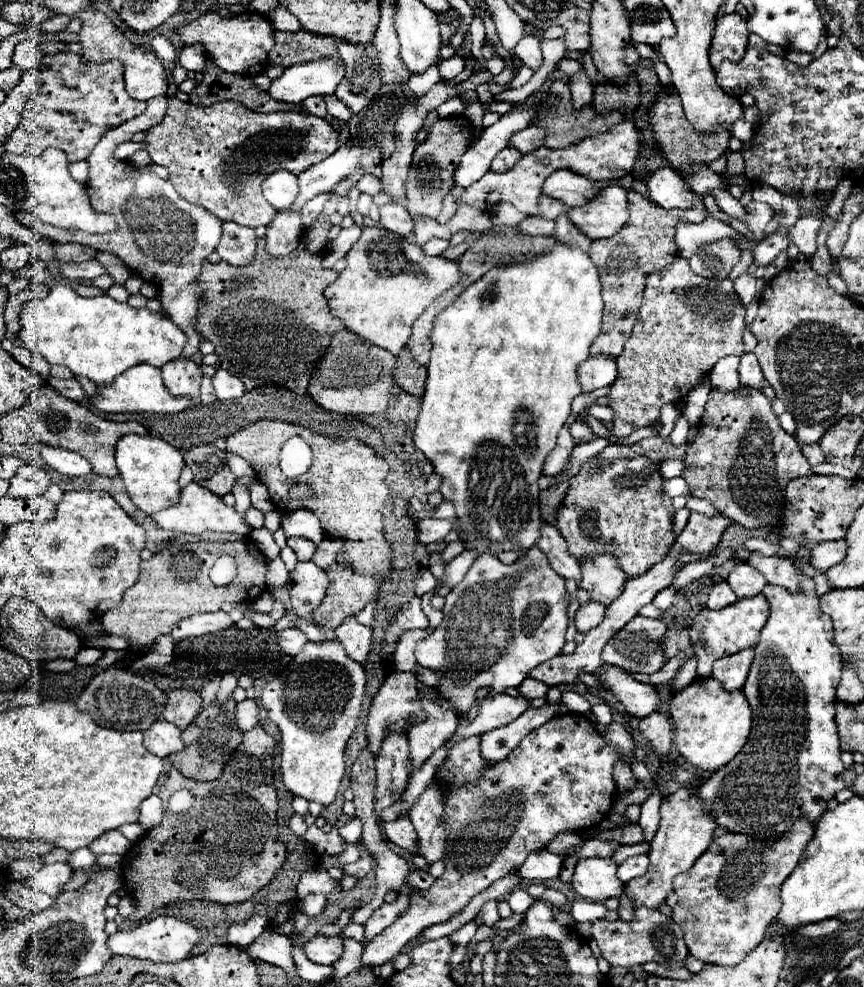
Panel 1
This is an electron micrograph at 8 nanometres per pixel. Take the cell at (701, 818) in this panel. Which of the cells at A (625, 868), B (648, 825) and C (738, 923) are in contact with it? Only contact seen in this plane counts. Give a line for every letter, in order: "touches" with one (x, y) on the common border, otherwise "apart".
A: touches (642, 875)
B: touches (659, 820)
C: touches (692, 865)

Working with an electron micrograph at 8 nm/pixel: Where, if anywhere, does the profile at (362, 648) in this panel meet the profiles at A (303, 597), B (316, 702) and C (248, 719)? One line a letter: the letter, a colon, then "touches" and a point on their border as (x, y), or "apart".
A: apart
B: touches (346, 651)
C: apart

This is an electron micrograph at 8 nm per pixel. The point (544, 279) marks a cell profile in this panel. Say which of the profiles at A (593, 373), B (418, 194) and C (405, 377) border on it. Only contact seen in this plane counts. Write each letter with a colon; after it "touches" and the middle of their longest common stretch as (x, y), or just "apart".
A: touches (578, 375)
B: apart
C: touches (426, 380)

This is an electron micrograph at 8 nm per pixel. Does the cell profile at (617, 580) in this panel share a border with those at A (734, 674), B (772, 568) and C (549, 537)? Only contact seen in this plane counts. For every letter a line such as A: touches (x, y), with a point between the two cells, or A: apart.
A: apart
B: apart
C: touches (580, 571)

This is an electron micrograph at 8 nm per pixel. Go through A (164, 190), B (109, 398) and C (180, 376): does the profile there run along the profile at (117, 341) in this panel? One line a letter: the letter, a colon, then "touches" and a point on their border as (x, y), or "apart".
A: touches (181, 331)
B: touches (127, 369)
C: touches (169, 360)

